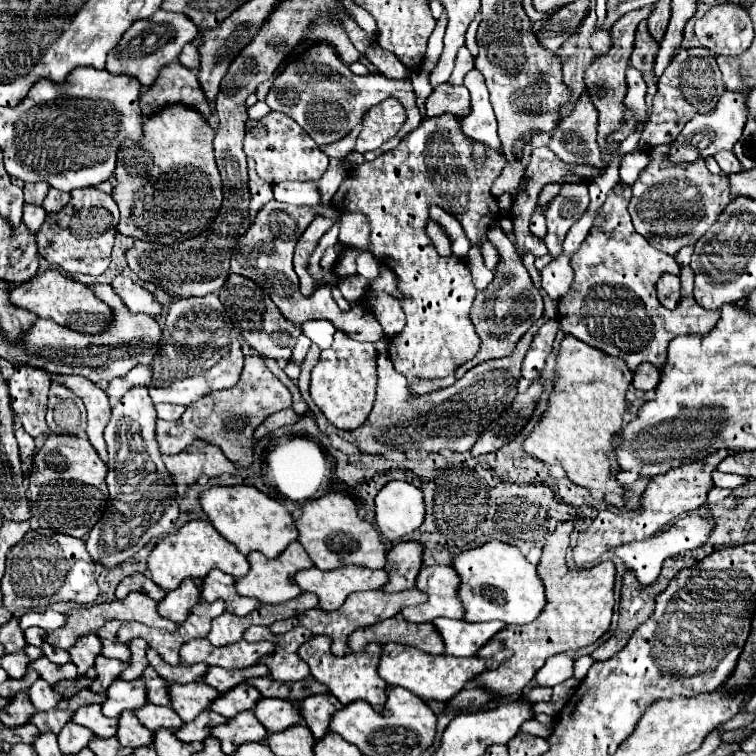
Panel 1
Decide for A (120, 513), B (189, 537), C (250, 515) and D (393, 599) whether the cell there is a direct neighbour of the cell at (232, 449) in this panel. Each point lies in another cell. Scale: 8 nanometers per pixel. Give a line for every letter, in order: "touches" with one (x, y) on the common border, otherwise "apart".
A: touches (155, 437)
B: apart
C: apart
D: apart

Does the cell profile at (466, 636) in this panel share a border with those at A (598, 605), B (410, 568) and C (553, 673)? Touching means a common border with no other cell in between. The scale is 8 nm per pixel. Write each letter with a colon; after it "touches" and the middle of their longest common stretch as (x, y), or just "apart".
A: touches (499, 631)
B: apart
C: apart

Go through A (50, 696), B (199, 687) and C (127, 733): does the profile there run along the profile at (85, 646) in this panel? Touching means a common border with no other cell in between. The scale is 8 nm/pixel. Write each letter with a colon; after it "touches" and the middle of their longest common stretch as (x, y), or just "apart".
A: apart
B: apart
C: apart

